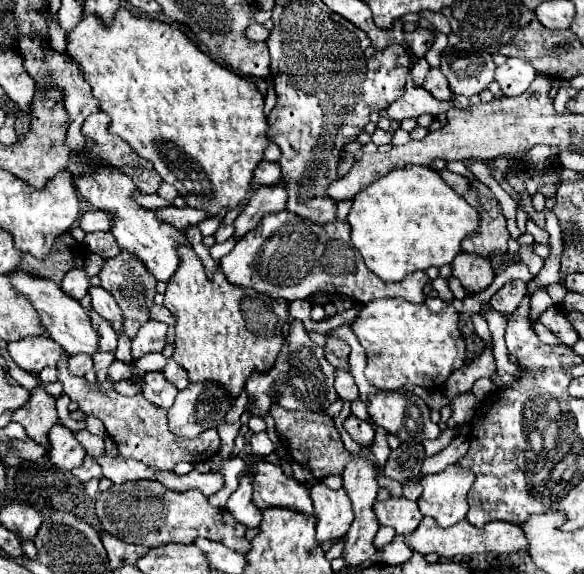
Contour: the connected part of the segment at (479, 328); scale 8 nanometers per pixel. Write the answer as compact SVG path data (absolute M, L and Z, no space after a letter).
M481 314L471 316L471 320L473 320L473 326L475 326L475 332L481 336L481 340L485 342L485 346L489 346L489 344L491 344L491 332L489 332L487 320L485 320Z

